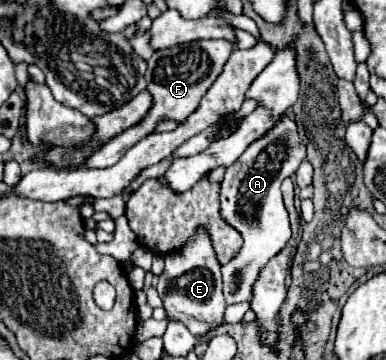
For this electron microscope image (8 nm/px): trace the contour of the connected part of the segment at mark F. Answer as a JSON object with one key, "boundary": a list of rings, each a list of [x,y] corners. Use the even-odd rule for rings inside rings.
{"boundary":[[[203,39],[203,41],[191,43],[191,55],[173,55],[171,49],[155,51],[153,57],[147,61],[147,73],[145,73],[147,91],[153,97],[153,105],[151,105],[149,113],[139,123],[135,123],[133,127],[125,129],[121,135],[117,135],[115,139],[111,139],[103,147],[99,147],[99,151],[91,153],[85,167],[109,167],[109,165],[117,163],[125,155],[125,151],[129,147],[133,147],[139,139],[143,139],[151,131],[155,131],[155,127],[159,123],[185,121],[187,115],[191,115],[191,111],[195,111],[195,107],[199,105],[199,99],[207,93],[207,89],[213,85],[213,81],[221,75],[233,49],[235,49],[235,45],[227,39]]]}

